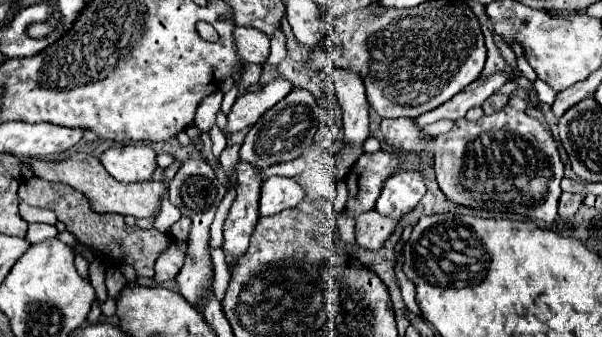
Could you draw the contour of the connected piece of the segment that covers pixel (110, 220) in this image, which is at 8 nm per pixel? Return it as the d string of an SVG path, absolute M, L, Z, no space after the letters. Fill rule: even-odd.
M38 177L24 179L20 183L18 195L24 203L50 209L56 213L56 217L66 225L66 229L84 245L96 249L104 259L114 261L116 265L132 265L138 277L154 277L154 261L160 257L162 251L166 251L172 243L172 237L168 233L160 231L144 231L140 227L130 227L124 223L124 217L118 213L96 213L90 207L90 201L84 193L72 189L66 183L52 183Z

